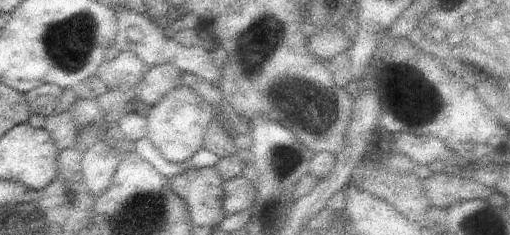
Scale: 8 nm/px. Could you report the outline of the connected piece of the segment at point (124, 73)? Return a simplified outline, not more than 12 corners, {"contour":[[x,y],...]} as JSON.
{"contour":[[123,50],[97,67],[109,90],[131,91],[148,66]]}

